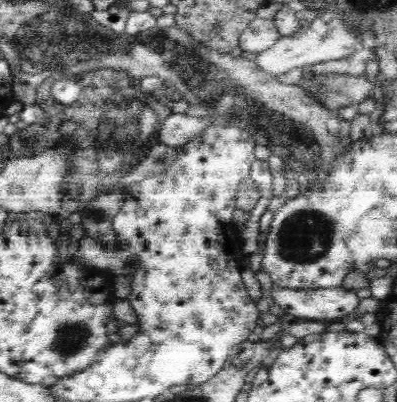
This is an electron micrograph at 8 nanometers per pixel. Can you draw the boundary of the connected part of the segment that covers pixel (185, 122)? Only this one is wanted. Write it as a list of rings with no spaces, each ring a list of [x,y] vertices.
[[[186,113],[171,114],[160,124],[155,138],[159,144],[176,148],[187,143],[192,137],[198,136],[209,123],[211,121],[203,119],[203,117],[189,116]]]

